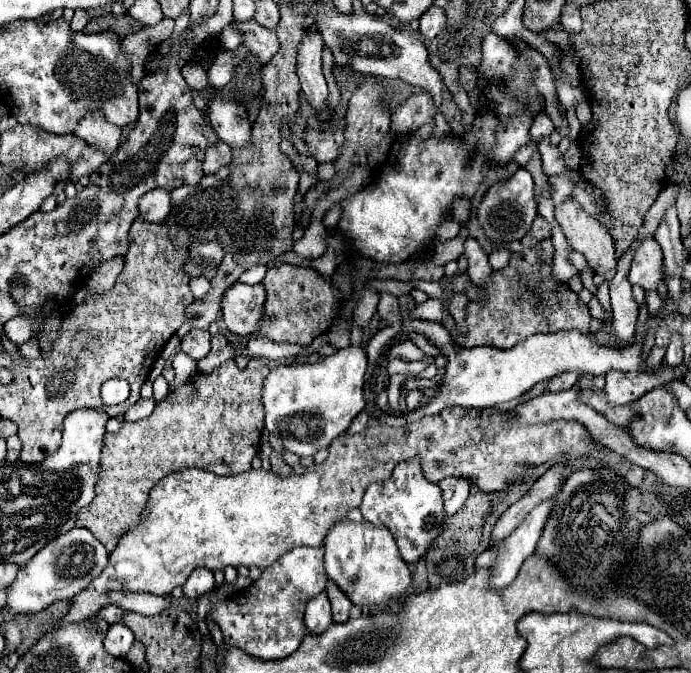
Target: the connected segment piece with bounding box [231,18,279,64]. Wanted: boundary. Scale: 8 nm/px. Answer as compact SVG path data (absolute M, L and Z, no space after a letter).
M253 18L249 22L231 22L231 26L235 26L241 32L243 44L259 58L261 64L267 64L279 50L275 30L259 26L257 22L253 22Z

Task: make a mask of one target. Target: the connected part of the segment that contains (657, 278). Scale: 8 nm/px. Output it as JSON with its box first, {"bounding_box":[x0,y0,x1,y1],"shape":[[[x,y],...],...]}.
{"bounding_box":[629,236,663,290],"shape":[[[653,236],[643,238],[639,250],[635,252],[629,282],[641,286],[643,290],[657,290],[663,282],[663,254]]]}

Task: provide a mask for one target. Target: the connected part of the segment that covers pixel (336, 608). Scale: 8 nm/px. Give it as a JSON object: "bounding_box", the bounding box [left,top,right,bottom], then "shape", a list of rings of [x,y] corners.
{"bounding_box":[325,580,351,622],"shape":[[[327,580],[325,592],[327,592],[327,596],[331,600],[331,606],[333,606],[333,622],[347,622],[349,610],[351,610],[351,600],[331,580]]]}

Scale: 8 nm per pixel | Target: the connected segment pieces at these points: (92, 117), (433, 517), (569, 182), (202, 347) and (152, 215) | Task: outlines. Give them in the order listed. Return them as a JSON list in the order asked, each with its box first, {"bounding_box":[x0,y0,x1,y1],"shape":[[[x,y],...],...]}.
[{"bounding_box":[75,112,121,156],"shape":[[[91,112],[79,122],[79,126],[75,128],[75,136],[85,140],[89,146],[95,146],[111,156],[117,152],[121,128],[109,124],[105,116],[101,116],[99,112]]]},{"bounding_box":[359,456,445,564],"shape":[[[419,456],[399,462],[385,482],[371,484],[363,496],[359,510],[367,522],[375,526],[385,526],[391,530],[399,546],[401,558],[407,564],[415,564],[425,554],[429,544],[443,532],[443,526],[445,526],[441,488],[439,484],[429,482],[423,476]]]},{"bounding_box":[549,176,575,206],"shape":[[[549,176],[549,184],[551,184],[551,200],[555,206],[559,206],[563,200],[571,196],[575,180],[569,176]]]},{"bounding_box":[181,328,211,360],"shape":[[[191,328],[183,340],[181,340],[181,350],[191,356],[193,360],[201,360],[209,354],[211,346],[209,346],[209,340],[211,340],[211,334],[207,330],[195,330]]]},{"bounding_box":[139,188,171,222],"shape":[[[155,188],[147,192],[139,202],[139,216],[147,222],[161,222],[171,212],[171,192]]]}]

